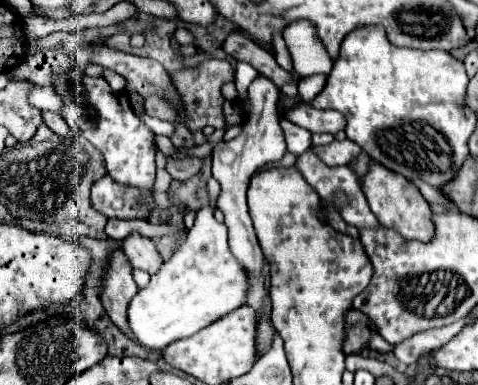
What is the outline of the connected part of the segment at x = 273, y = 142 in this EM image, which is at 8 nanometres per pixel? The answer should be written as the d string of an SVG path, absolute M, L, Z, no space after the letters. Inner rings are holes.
M257 76L251 86L249 86L249 100L251 100L251 112L247 116L247 122L243 122L243 132L241 136L217 144L213 150L213 178L219 180L221 184L221 196L217 200L217 208L225 214L225 226L229 230L229 250L237 258L237 262L243 266L245 272L249 272L249 292L247 292L247 306L251 306L257 312L257 330L255 330L255 352L257 360L271 350L273 338L275 338L275 328L269 318L263 316L263 304L267 298L265 290L265 276L263 276L263 252L257 244L257 236L251 224L251 216L247 212L247 184L249 176L269 164L277 162L285 154L285 140L283 132L279 126L279 112L277 112L277 100L279 100L279 88L267 80L265 76Z

